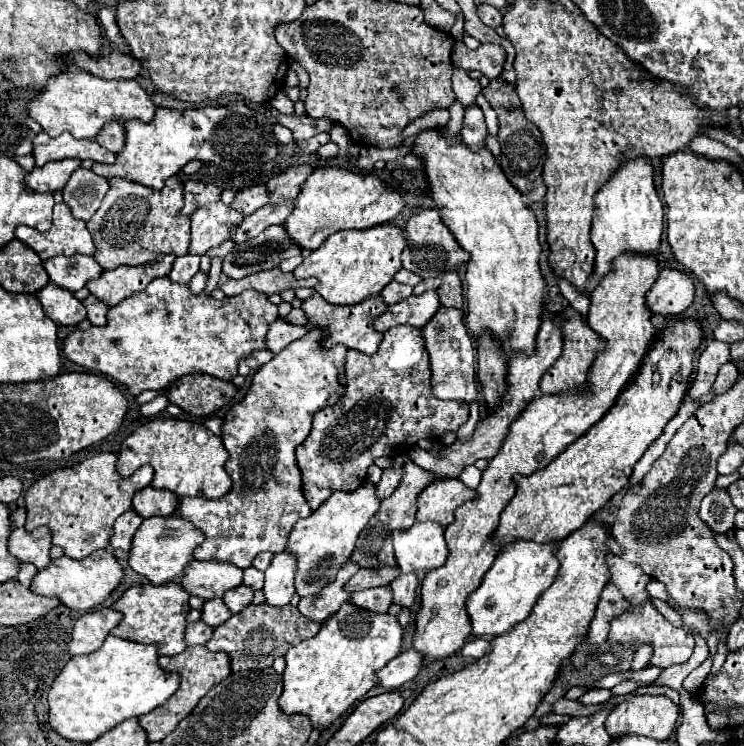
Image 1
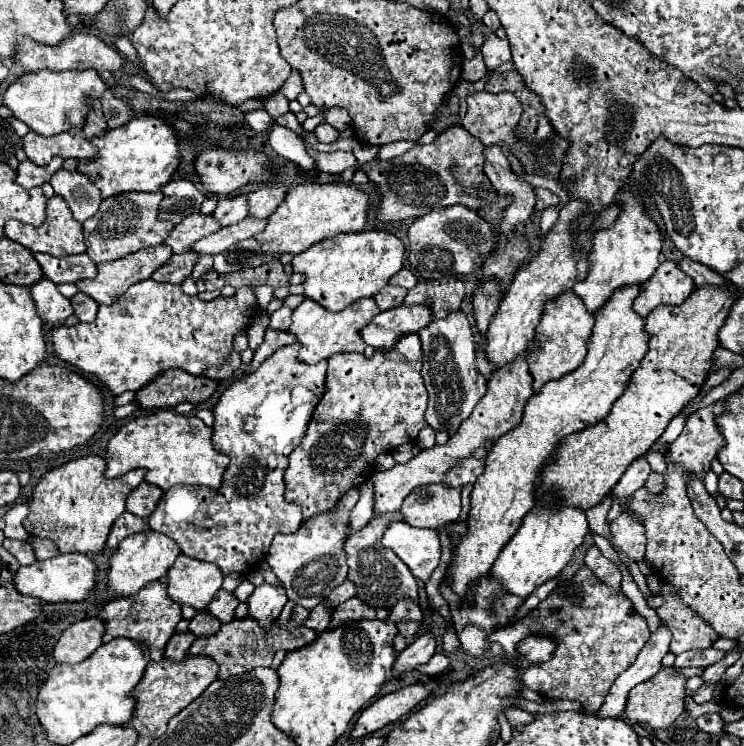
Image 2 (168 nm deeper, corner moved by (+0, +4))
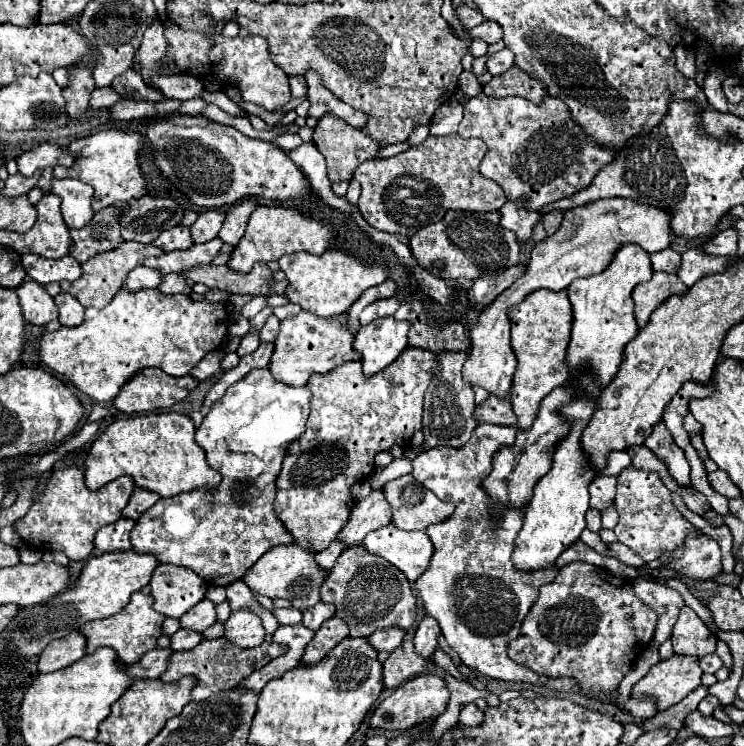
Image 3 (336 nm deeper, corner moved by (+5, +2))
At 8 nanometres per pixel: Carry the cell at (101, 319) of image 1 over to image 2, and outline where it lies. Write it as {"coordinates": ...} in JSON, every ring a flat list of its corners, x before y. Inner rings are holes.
{"coordinates":[[78,292,76,296,70,298,72,306,74,306,74,314,78,316,80,322,92,322,96,318,98,312,98,304,94,302,94,298,90,298,88,294]]}

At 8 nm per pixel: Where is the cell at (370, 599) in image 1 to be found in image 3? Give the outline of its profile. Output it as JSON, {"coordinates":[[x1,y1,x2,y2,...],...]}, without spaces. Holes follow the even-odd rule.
{"coordinates":[[337,616,329,618,313,636,313,640,307,644,305,654,301,658,301,664,305,666,313,666,319,664,319,660,323,660,345,636,349,636,349,628,343,620,339,620]]}

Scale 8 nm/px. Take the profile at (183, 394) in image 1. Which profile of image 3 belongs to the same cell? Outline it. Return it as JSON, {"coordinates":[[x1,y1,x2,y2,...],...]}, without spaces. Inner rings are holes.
{"coordinates":[[143,368,129,378,115,396,113,406,125,414,153,412,155,408,169,408,181,402,199,380,193,376,167,376,159,368]]}

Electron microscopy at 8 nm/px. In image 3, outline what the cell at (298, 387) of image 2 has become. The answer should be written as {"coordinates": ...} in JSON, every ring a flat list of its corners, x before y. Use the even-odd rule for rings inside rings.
{"coordinates":[[269,368,253,370,241,382,233,384,225,396,213,404,213,410,203,418,201,426,195,430,195,442,205,450,207,462,223,478,219,486,211,492,209,488,183,492,171,498,161,498,153,508,137,520,131,532,131,544,137,554,153,554,161,564,175,564,193,570,207,584,227,586,241,580,243,574,273,546,293,544,293,536,285,530,281,520,273,512,275,500,275,480,281,470,287,446,305,432,305,422,309,416,311,392,307,386,293,388,275,382]]}

